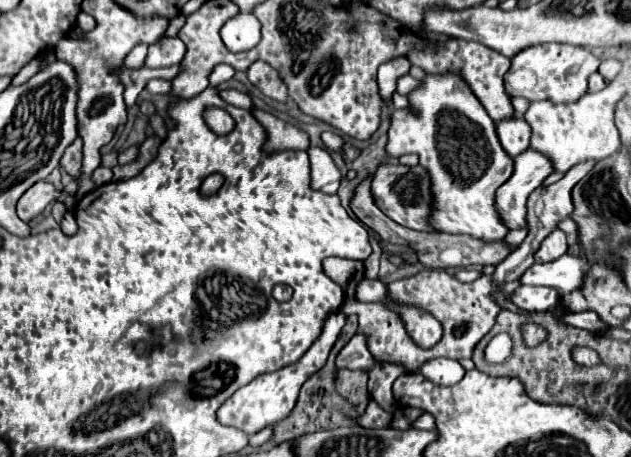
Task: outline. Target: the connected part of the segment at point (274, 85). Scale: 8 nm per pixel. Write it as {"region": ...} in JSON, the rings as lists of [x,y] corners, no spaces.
{"region":[[[254,62],[250,66],[250,70],[248,70],[248,80],[254,86],[258,86],[264,96],[268,96],[272,100],[278,100],[278,102],[286,102],[288,100],[286,84],[278,76],[278,72],[274,68],[270,68],[266,62]]]}

